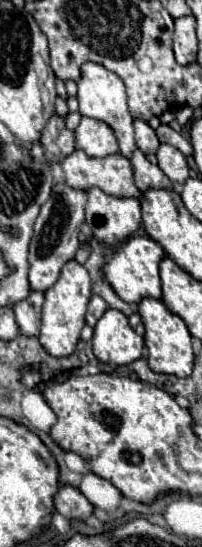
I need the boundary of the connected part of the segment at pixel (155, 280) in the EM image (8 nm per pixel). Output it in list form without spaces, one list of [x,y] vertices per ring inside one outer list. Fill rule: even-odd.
[[[147,235],[129,237],[101,267],[103,279],[113,287],[113,291],[127,303],[139,303],[143,297],[161,299],[161,281],[159,281],[159,261],[165,257],[163,247]]]

